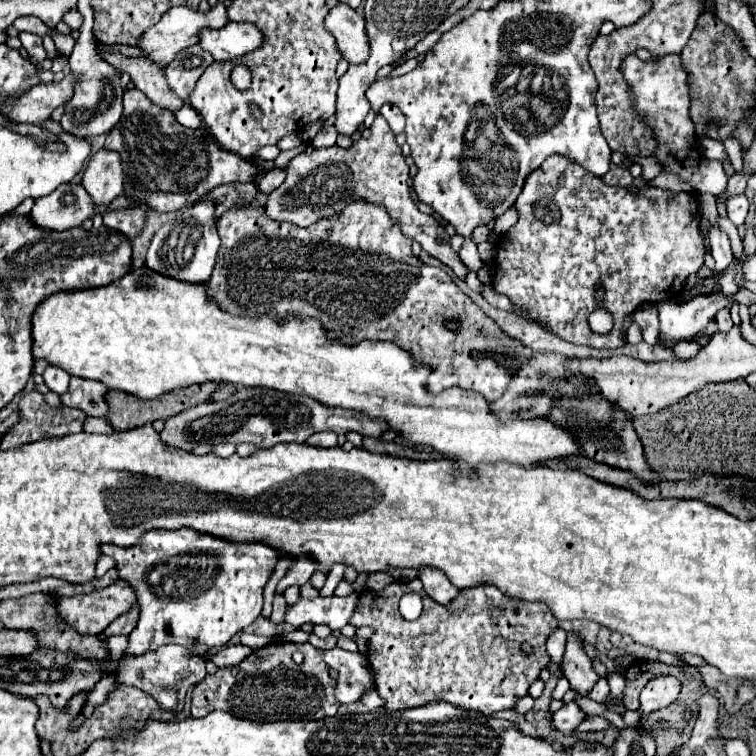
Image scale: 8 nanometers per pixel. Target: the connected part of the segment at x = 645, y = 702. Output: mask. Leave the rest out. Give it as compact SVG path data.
M663 675L663 677L655 677L651 679L645 689L639 695L639 709L637 715L639 717L647 717L657 709L663 709L667 705L671 705L677 695L681 691L681 683L671 677L671 675Z

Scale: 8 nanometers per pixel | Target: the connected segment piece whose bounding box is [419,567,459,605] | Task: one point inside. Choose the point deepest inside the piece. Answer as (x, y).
(438, 587)

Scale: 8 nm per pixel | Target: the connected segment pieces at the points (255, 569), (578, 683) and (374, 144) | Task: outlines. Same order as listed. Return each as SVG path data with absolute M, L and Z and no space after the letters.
M153 529L145 533L145 537L141 537L141 545L133 545L133 549L101 545L101 551L117 561L119 577L131 583L137 591L141 615L137 627L129 635L129 645L125 651L131 655L155 651L167 643L183 645L189 651L193 651L193 645L197 645L195 653L205 653L211 647L225 645L237 631L245 629L261 615L263 589L277 565L277 553L273 553L269 545L233 545L223 537L209 537L209 533L197 533L195 529Z
M567 633L567 645L565 645L565 655L563 655L563 675L569 679L571 689L579 691L581 697L585 697L599 675L591 667L591 659L587 657L583 649L583 639L577 633Z
M381 113L375 115L371 125L371 137L363 137L353 143L351 149L341 147L321 147L311 153L301 153L293 157L287 165L287 177L279 189L269 193L265 213L275 221L289 221L299 227L313 225L325 217L341 213L353 201L369 201L385 205L389 217L395 219L401 233L417 241L431 257L439 259L453 269L457 277L465 277L465 265L461 265L459 255L449 247L449 235L433 215L425 215L415 207L409 195L409 167L403 159L401 147L395 141L395 133L389 129Z

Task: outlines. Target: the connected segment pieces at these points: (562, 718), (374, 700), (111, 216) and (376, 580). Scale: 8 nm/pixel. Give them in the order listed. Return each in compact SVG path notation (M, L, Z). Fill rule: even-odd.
M569 701L559 711L553 713L553 727L559 731L565 731L565 733L573 733L577 729L577 725L585 719L585 715L587 713L575 701Z
M375 690L367 692L361 698L361 702L369 709L370 712L377 711L385 706L385 701L379 697Z
M141 207L125 209L125 211L109 211L103 213L103 223L111 229L121 231L127 239L133 241L147 225L147 211Z
M383 571L375 572L370 574L365 583L365 587L369 591L381 591L381 589L384 589L389 583L392 583L393 581L393 577L391 577L391 575L388 573Z

